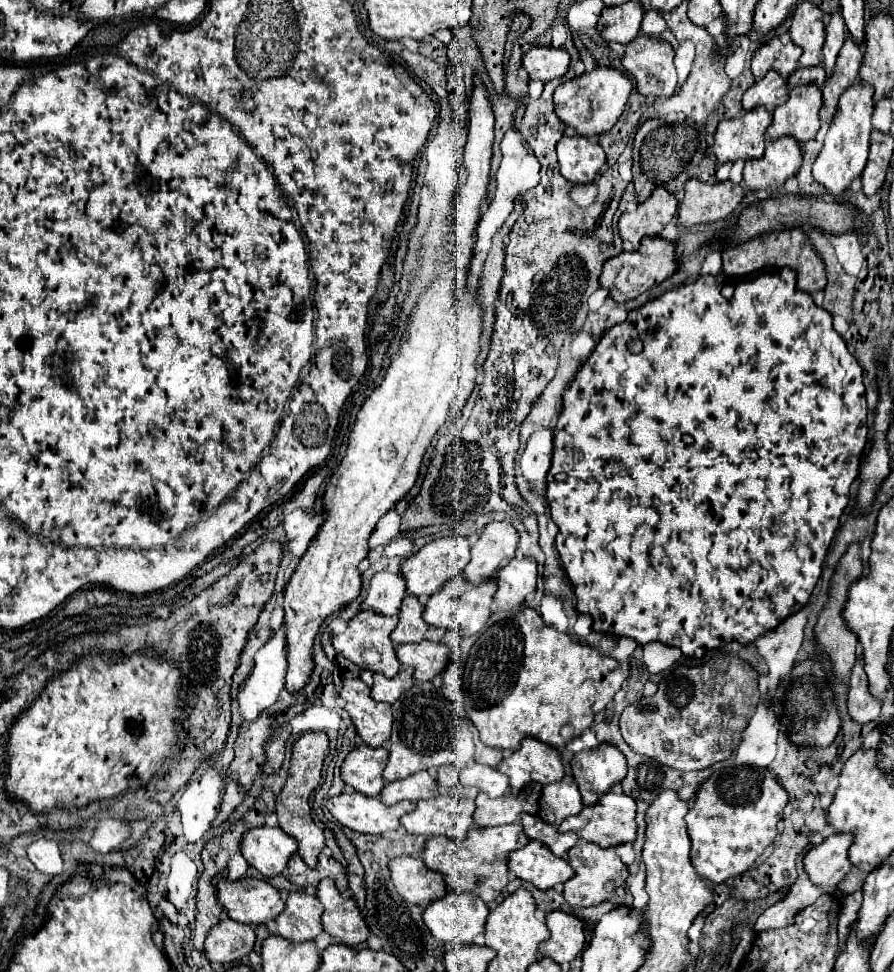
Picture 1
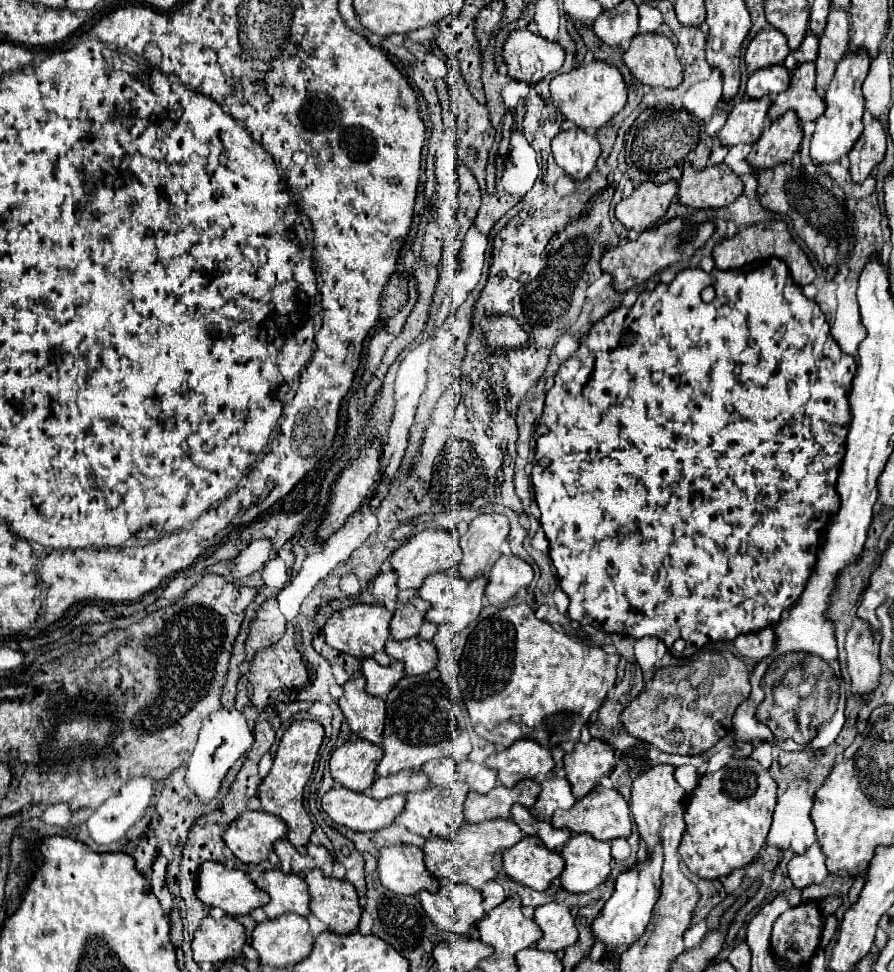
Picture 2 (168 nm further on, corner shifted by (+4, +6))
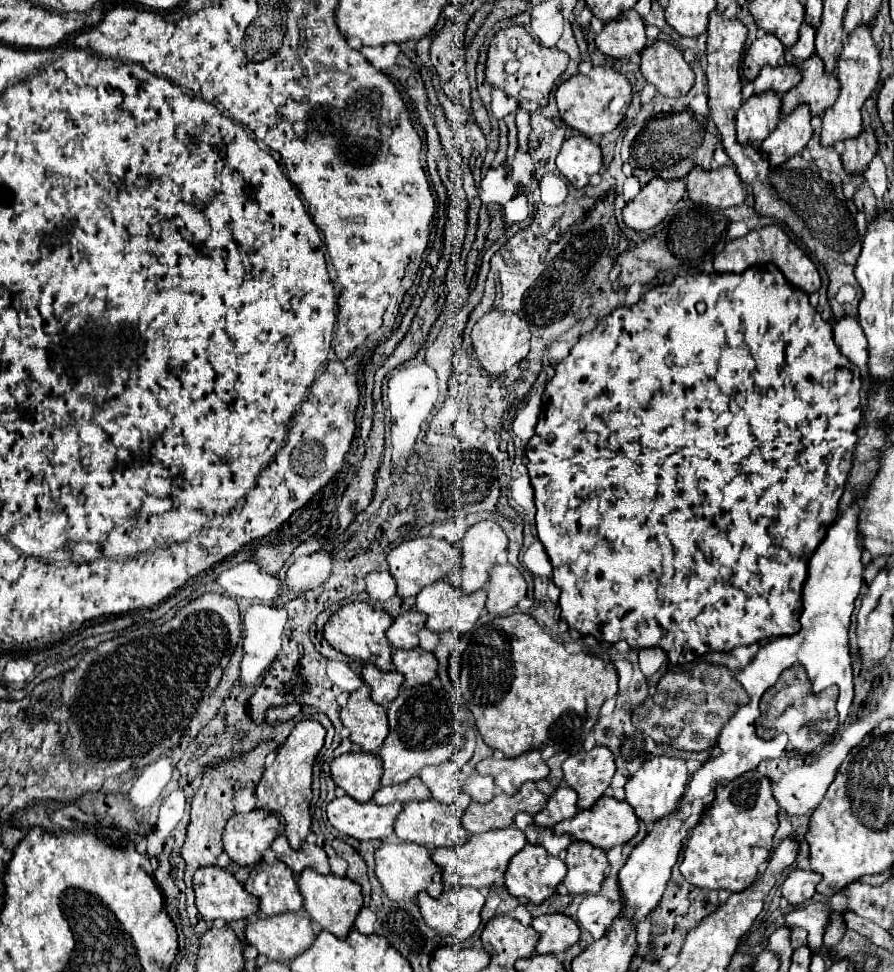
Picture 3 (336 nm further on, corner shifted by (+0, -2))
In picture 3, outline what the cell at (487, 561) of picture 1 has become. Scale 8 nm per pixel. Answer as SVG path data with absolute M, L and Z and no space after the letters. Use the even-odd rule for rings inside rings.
M478 521L468 527L456 547L462 555L460 591L474 593L486 587L490 567L496 565L498 553L508 547L508 537L498 523Z

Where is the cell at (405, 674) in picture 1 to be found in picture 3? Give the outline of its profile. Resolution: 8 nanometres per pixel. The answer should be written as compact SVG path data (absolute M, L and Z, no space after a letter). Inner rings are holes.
M366 663L362 667L362 681L372 689L370 697L374 703L388 707L392 699L396 699L398 689L402 685L402 675L396 671L380 671L372 663Z

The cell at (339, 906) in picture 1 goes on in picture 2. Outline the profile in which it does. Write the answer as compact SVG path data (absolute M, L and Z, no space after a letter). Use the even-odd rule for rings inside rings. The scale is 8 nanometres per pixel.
M312 869L306 875L306 883L312 897L312 915L326 923L332 933L348 935L358 931L362 909L358 905L358 895L352 883L324 877L320 869Z

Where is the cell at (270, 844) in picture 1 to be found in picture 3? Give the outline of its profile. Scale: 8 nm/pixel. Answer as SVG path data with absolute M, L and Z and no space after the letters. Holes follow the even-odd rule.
M266 809L250 813L234 813L224 827L224 851L244 867L254 867L262 861L262 853L270 843L284 833L284 819Z

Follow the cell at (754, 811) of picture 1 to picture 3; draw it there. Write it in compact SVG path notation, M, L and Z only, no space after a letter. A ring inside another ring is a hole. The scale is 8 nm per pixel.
M748 771L748 775L740 775L740 779L734 779L728 783L728 787L716 787L716 799L712 801L712 807L706 811L704 819L692 829L692 835L686 841L684 849L684 861L680 863L680 873L696 887L702 889L724 889L724 891L744 891L750 887L752 881L756 881L760 865L768 861L768 855L772 851L772 837L778 829L778 803L772 795L772 783L766 775L760 771Z

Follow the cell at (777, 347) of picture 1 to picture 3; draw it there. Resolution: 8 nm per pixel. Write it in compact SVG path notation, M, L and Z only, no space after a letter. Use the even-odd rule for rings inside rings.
M768 263L768 265L756 265L746 269L744 273L698 273L688 274L684 277L676 277L670 285L658 285L644 293L640 301L632 307L616 307L610 315L602 317L598 325L590 331L584 333L578 343L570 349L568 357L562 359L556 365L554 377L548 381L544 395L542 395L542 413L538 417L534 437L526 443L526 459L528 459L528 475L530 483L534 487L534 503L536 503L536 529L538 529L538 539L544 545L550 563L554 567L554 585L560 589L560 609L562 609L562 619L570 625L570 629L576 629L582 635L592 635L598 641L606 643L616 643L616 641L626 641L632 649L642 649L642 647L660 647L668 653L668 659L674 665L690 663L698 657L702 657L708 651L732 651L734 647L740 645L752 645L758 643L764 637L784 637L800 631L800 587L804 585L804 575L808 575L808 559L814 555L816 547L822 543L828 527L834 523L838 515L838 501L844 493L848 473L852 469L852 451L856 445L856 429L862 419L862 407L860 407L860 369L850 363L840 349L836 347L832 339L832 325L820 317L820 313L810 305L808 295L780 275L780 271ZM698 301L706 303L706 313L700 315L694 305ZM554 435L554 441L548 443L546 439Z

